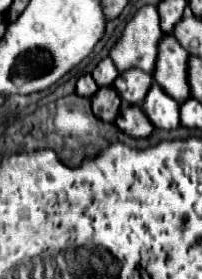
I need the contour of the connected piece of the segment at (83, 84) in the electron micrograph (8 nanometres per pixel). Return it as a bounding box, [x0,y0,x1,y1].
[77,74,99,96]

